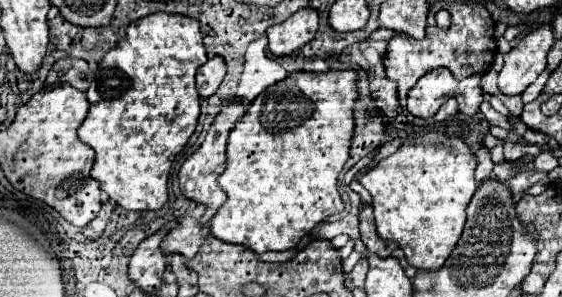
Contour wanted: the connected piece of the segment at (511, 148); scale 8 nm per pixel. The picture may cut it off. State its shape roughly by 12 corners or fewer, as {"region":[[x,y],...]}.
{"region":[[505,142],[505,160],[525,154],[537,156],[539,146],[527,142]]}

